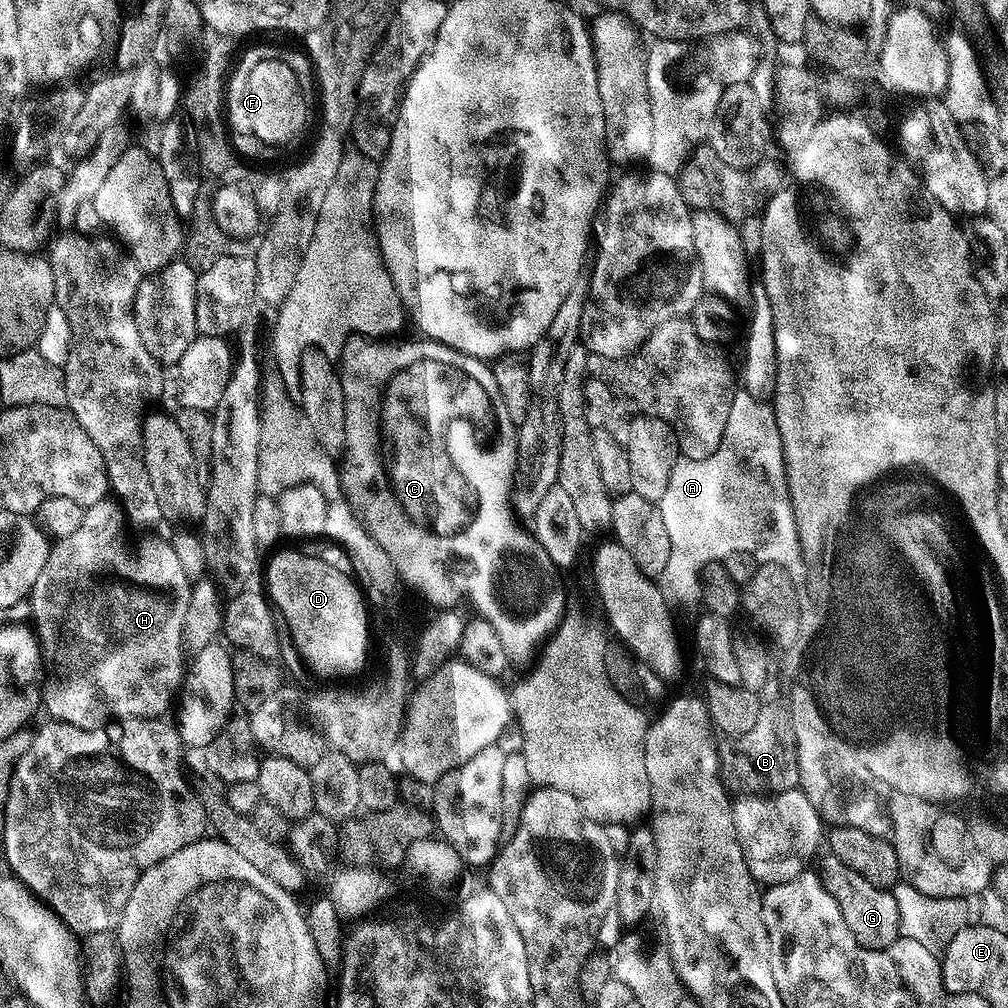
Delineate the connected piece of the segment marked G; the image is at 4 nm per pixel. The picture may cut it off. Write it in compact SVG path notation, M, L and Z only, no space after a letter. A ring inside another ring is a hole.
M829 855L827 859L824 872L822 871L824 888L830 898L838 902L838 910L842 910L842 922L846 922L850 934L854 934L854 938L863 948L889 948L901 935L898 908L891 891L875 888L873 884L866 882L866 878L842 866L836 856Z

